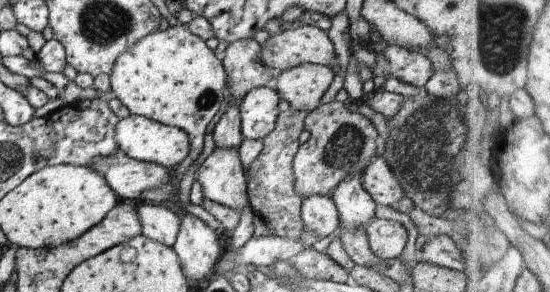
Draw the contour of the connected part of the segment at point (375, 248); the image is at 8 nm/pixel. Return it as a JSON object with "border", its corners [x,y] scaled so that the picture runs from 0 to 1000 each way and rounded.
{"border":[[[680,750],[664,781],[673,856],[695,890],[725,884],[744,818],[738,784],[720,757]]]}

